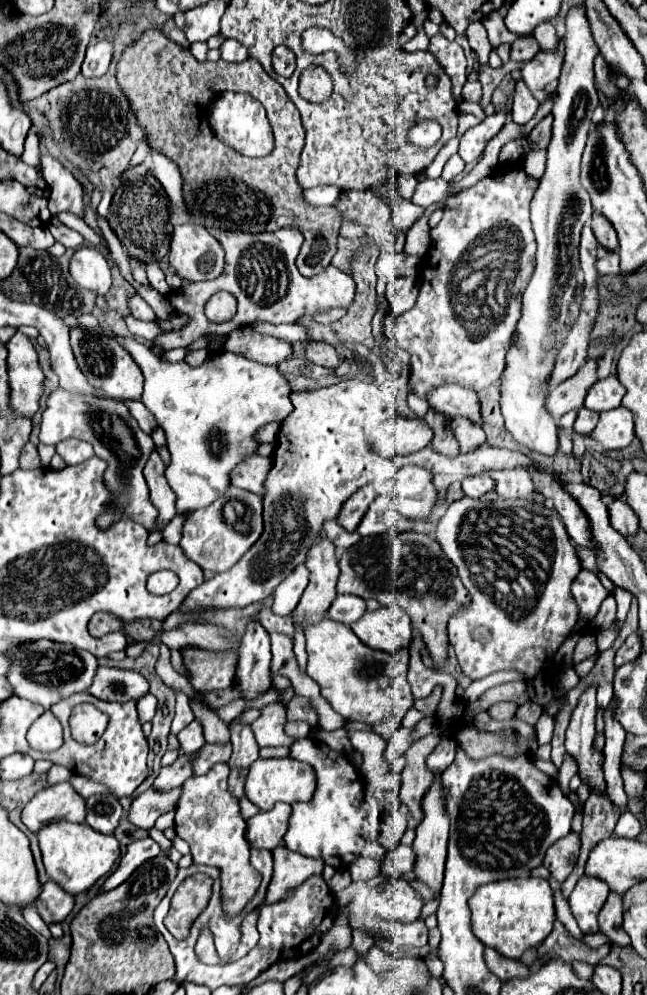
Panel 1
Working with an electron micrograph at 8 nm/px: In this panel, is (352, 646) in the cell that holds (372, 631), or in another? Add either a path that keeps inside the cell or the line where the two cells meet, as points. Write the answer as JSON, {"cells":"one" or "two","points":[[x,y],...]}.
{"cells":"two","points":[[350,626],[350,629],[362,640],[362,643],[365,643],[372,649],[393,653],[402,647],[408,646]]}

